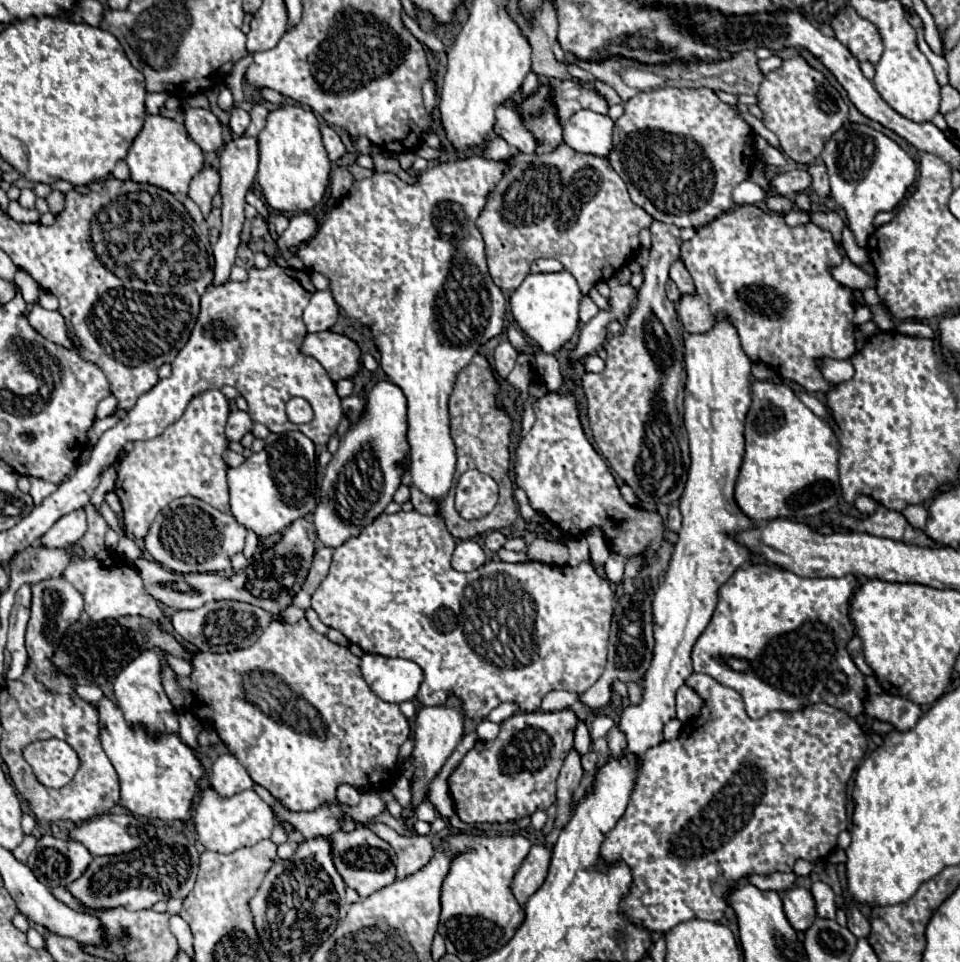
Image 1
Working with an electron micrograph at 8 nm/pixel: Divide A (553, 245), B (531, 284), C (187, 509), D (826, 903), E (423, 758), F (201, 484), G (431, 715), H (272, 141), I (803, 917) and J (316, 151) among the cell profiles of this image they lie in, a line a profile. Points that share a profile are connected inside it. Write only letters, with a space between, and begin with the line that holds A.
A
B
C
D
E G
F
H J
I

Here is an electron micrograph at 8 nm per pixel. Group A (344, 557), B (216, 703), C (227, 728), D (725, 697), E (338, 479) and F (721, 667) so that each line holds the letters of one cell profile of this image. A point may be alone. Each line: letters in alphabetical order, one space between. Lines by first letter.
A
B C
D
E
F

